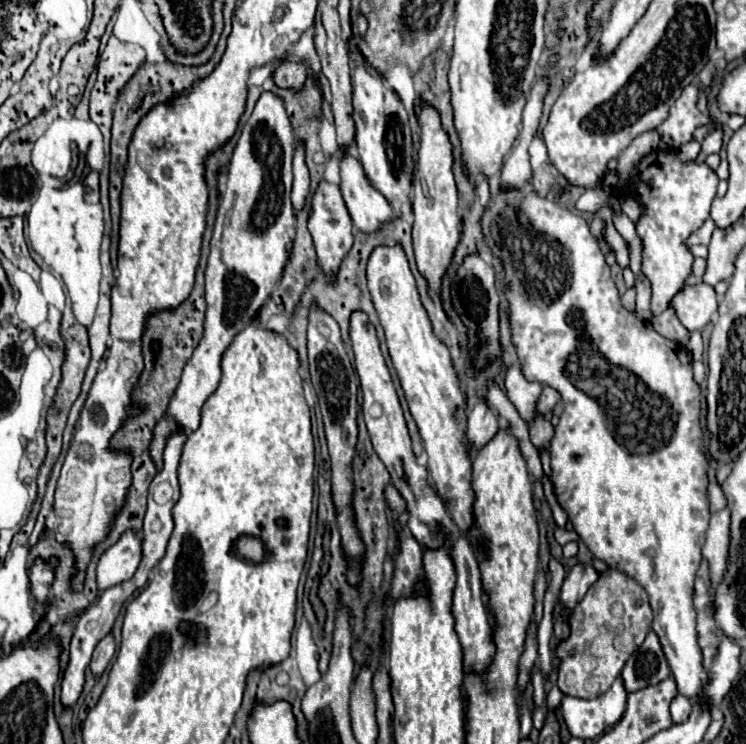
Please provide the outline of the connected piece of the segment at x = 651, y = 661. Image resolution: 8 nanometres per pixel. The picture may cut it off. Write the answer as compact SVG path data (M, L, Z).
M650 631L644 643L630 655L622 669L622 677L628 693L648 685L656 685L670 677L668 661L654 631Z

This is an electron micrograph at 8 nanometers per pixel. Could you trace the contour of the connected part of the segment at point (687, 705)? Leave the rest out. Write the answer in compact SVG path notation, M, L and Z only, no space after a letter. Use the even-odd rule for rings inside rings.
M676 695L676 701L672 701L672 705L670 705L672 721L674 723L688 721L690 711L692 711L692 701L688 701L688 697L684 697L684 695Z

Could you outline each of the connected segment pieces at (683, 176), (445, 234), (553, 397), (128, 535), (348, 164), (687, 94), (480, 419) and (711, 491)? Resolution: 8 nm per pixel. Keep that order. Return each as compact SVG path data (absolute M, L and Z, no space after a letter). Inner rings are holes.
M654 151L646 155L632 173L632 195L642 207L636 231L644 241L642 273L652 283L652 313L660 315L668 301L680 291L692 273L692 253L686 247L690 233L698 231L710 217L710 203L716 197L718 177L706 163L676 161L674 151ZM638 189L638 193L636 193Z
M424 105L418 113L420 123L420 147L418 147L418 173L414 175L412 207L414 207L414 257L420 275L428 281L430 289L440 293L442 277L454 257L456 245L460 241L460 221L458 221L458 193L452 175L452 145L448 135L440 127L440 115L430 105Z
M546 385L538 399L538 413L550 413L558 401L560 401L560 393Z
M128 529L122 537L108 547L98 559L98 589L104 591L112 585L128 581L142 559L142 539L136 531Z
M338 151L336 157L340 163L342 177L340 189L354 227L362 233L376 233L384 223L392 221L392 207L380 191L368 185L368 179L360 169L360 161L352 153L344 157L344 153Z
M688 85L682 91L682 95L676 99L676 103L672 105L668 121L664 121L664 125L660 125L660 129L656 129L664 143L678 149L680 145L694 139L694 131L700 125L712 123L710 117L706 117L698 111L696 101L698 101L698 89L694 85Z
M480 401L468 415L468 439L474 449L486 445L498 431L498 415L492 411L488 401Z
M716 481L710 483L710 487L708 487L708 497L710 497L710 511L712 511L712 513L726 507L726 497L724 497L724 493L722 493L722 489L720 489L720 485L718 485Z

